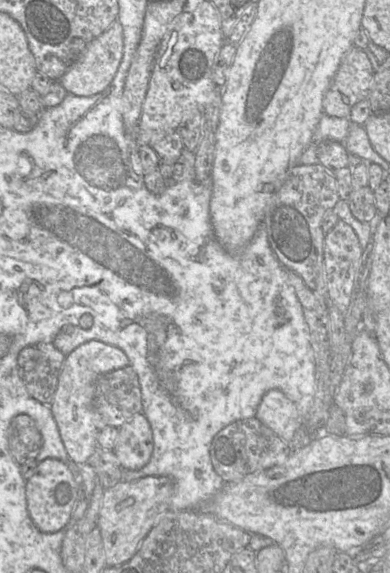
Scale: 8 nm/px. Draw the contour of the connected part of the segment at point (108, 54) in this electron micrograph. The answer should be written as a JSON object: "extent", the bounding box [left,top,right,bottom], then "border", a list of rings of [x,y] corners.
{"extent":[59,20,123,96],"border":[[[116,20],[101,35],[85,44],[76,61],[59,79],[68,94],[93,96],[106,90],[117,73],[123,56],[123,28]]]}

